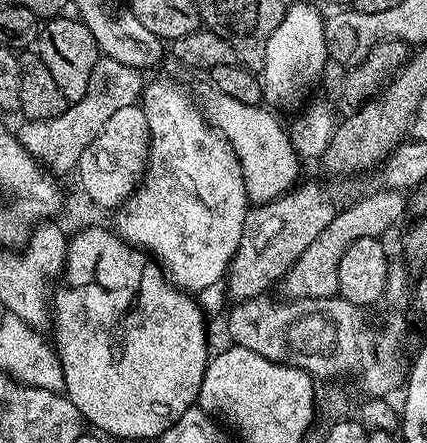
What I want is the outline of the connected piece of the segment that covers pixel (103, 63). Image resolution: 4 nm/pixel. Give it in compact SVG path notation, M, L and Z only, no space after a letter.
M101 56L98 64L94 64L90 88L86 88L86 96L82 96L82 100L69 104L62 113L50 120L25 121L16 130L17 138L37 162L53 174L63 176L67 170L75 171L79 167L82 152L86 152L98 132L106 128L106 123L110 116L114 116L114 112L121 108L130 108L141 101L145 85L146 78L141 71L126 64L118 64L118 60Z

